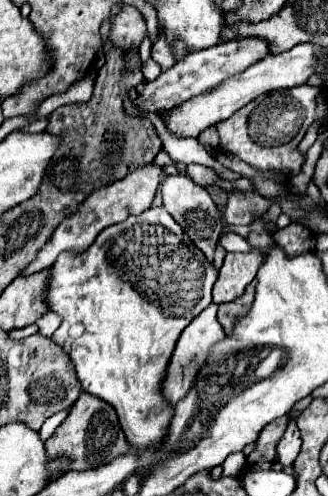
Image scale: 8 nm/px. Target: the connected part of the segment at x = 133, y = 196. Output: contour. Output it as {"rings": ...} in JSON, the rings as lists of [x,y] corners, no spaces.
{"rings":[[[147,163],[147,165],[141,165],[135,171],[127,173],[121,181],[115,181],[113,185],[107,185],[105,189],[97,189],[93,195],[87,197],[87,201],[81,205],[81,209],[77,209],[77,213],[73,217],[69,217],[69,221],[63,221],[57,227],[57,233],[53,233],[49,245],[45,245],[45,249],[41,249],[41,253],[37,255],[37,261],[33,261],[33,265],[29,265],[29,269],[25,269],[23,275],[31,275],[35,271],[51,267],[61,251],[67,251],[67,249],[73,253],[85,251],[95,241],[99,231],[103,231],[105,227],[121,223],[129,215],[141,215],[143,211],[147,211],[155,199],[157,187],[163,177],[165,177],[163,167],[159,167],[155,163]]]}

